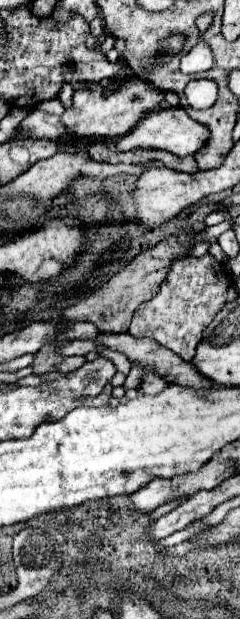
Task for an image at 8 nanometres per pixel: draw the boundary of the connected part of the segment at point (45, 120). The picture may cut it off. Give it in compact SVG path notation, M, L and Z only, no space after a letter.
M34 109L20 125L18 125L18 133L26 135L26 137L66 137L66 129L62 129L62 121L56 115L48 115L40 109Z

